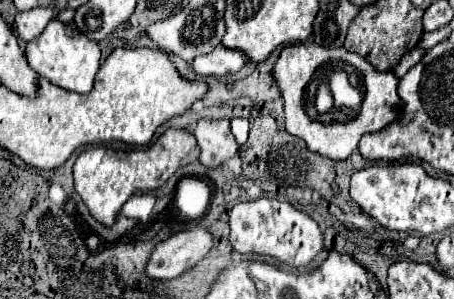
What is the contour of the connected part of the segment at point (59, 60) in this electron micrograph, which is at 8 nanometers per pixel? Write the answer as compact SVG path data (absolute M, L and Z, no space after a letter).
M53 19L41 35L37 35L33 41L27 43L25 55L31 69L37 75L49 79L53 85L75 93L89 93L99 69L101 49L95 41L87 39L79 29L75 29L75 23L61 23Z

